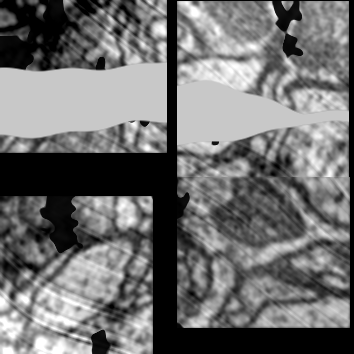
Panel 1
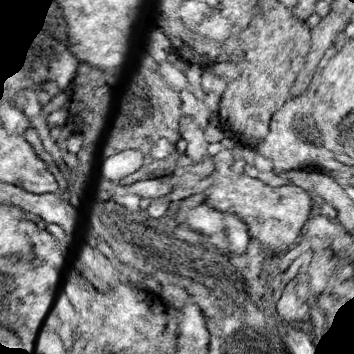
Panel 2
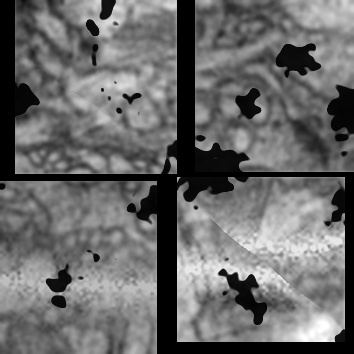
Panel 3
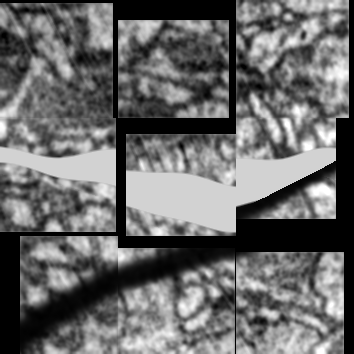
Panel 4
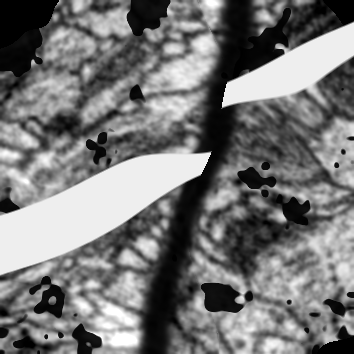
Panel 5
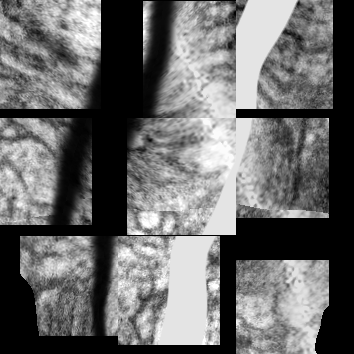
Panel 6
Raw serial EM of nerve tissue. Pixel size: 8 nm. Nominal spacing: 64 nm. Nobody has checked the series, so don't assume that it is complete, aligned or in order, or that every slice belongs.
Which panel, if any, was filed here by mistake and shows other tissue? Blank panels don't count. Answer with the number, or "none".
1

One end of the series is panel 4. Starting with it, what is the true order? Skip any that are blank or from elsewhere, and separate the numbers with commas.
4, 2, 5, 3, 6

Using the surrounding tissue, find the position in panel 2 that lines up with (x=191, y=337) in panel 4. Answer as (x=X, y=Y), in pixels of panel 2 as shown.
(x=240, y=60)

